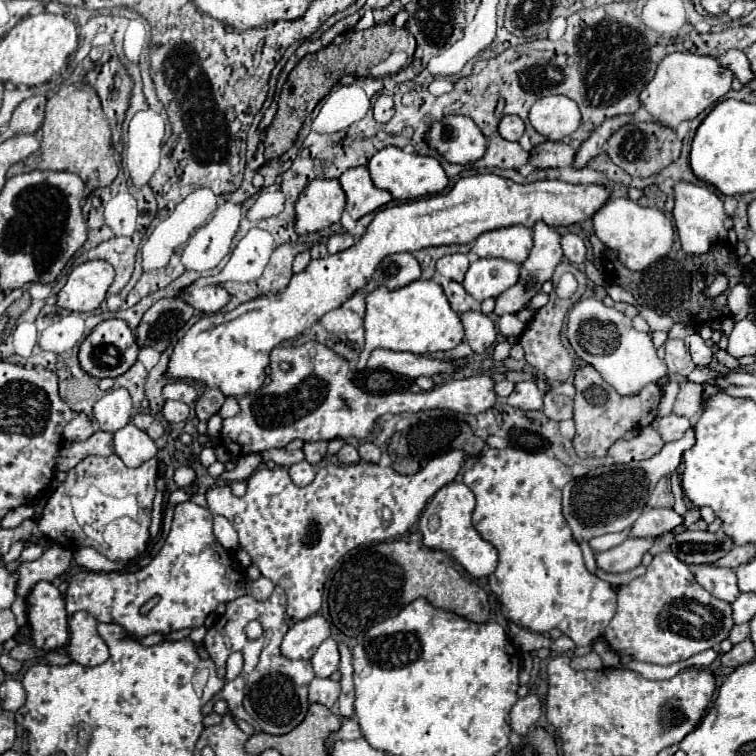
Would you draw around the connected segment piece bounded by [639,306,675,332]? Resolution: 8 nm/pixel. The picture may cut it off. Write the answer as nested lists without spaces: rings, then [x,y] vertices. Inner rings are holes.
[[[645,306],[639,308],[639,314],[647,320],[647,324],[651,326],[651,330],[663,330],[663,332],[669,332],[669,330],[673,328],[673,324],[675,324],[669,316],[659,316],[659,314],[655,314],[653,310],[649,310],[649,308],[645,308]]]

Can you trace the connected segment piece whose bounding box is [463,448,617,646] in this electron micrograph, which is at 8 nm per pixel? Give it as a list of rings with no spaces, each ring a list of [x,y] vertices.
[[[485,448],[475,466],[465,472],[463,482],[477,498],[473,526],[485,540],[493,542],[499,552],[499,564],[489,576],[489,588],[501,600],[503,616],[531,632],[549,632],[559,628],[575,642],[575,646],[589,646],[605,632],[605,626],[609,626],[615,614],[617,594],[607,582],[585,570],[581,546],[573,540],[571,530],[565,526],[565,518],[561,514],[561,490],[571,478],[569,466],[553,456],[545,456],[543,452],[533,454],[519,448]]]

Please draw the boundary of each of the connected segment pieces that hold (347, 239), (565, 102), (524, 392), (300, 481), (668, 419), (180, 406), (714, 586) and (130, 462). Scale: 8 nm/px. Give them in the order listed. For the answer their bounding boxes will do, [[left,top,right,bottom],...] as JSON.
[[327,232,355,254],[529,96,581,140],[507,380,543,410],[289,460,315,486],[659,414,691,442],[161,400,189,422],[693,566,739,602],[115,422,157,468]]

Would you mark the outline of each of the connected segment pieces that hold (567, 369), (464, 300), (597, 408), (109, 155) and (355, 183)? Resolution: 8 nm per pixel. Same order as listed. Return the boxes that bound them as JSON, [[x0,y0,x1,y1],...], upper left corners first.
[[519,260,587,382],[445,282,481,314],[573,366,657,458],[7,82,119,190],[339,166,393,220]]

